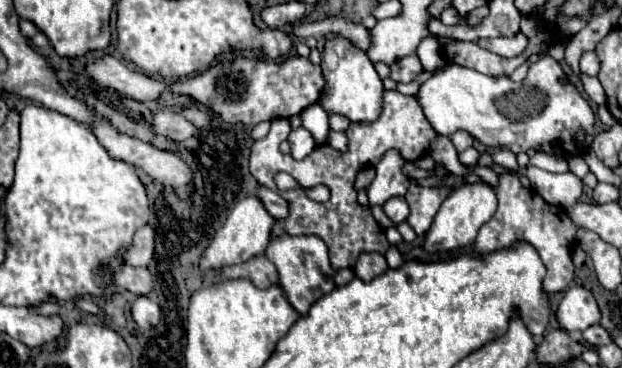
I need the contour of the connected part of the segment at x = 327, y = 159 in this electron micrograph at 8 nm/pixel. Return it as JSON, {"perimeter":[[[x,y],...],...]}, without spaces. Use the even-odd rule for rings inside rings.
{"perimeter":[[[384,90],[382,112],[380,112],[378,120],[350,124],[350,128],[346,130],[346,136],[348,136],[346,152],[334,150],[328,144],[320,144],[304,160],[294,160],[290,154],[280,152],[280,142],[284,142],[288,138],[288,134],[290,134],[290,122],[274,120],[268,136],[264,140],[254,142],[252,152],[250,152],[250,174],[262,186],[274,190],[288,202],[288,216],[278,218],[274,222],[270,236],[272,238],[282,236],[282,234],[324,236],[324,242],[330,250],[330,262],[332,262],[334,270],[354,268],[358,254],[364,250],[384,254],[390,246],[386,240],[386,234],[380,228],[380,224],[374,220],[370,208],[362,206],[358,202],[358,192],[354,188],[354,182],[356,182],[358,172],[368,164],[376,166],[380,162],[380,158],[386,154],[386,150],[398,150],[402,154],[402,158],[408,162],[416,162],[418,158],[422,158],[428,152],[432,140],[438,138],[438,132],[426,120],[418,100],[414,96],[404,96],[396,90]],[[278,172],[288,172],[290,176],[294,176],[298,180],[300,188],[326,184],[330,188],[330,200],[326,204],[320,204],[320,202],[312,202],[300,190],[288,190],[288,192],[278,190],[278,186],[274,182],[274,176]]]}

